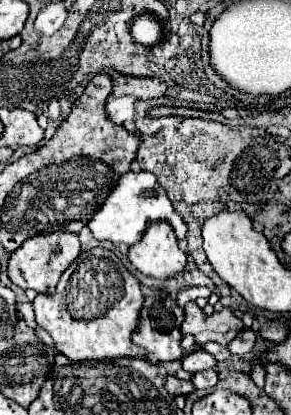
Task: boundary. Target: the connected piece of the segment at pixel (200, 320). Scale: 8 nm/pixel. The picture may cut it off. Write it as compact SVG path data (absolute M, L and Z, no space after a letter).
M188 302L184 310L186 310L186 320L180 330L182 334L192 332L196 344L204 345L212 340L226 346L244 328L242 320L234 318L230 308L222 308L220 312L207 315L194 302Z

